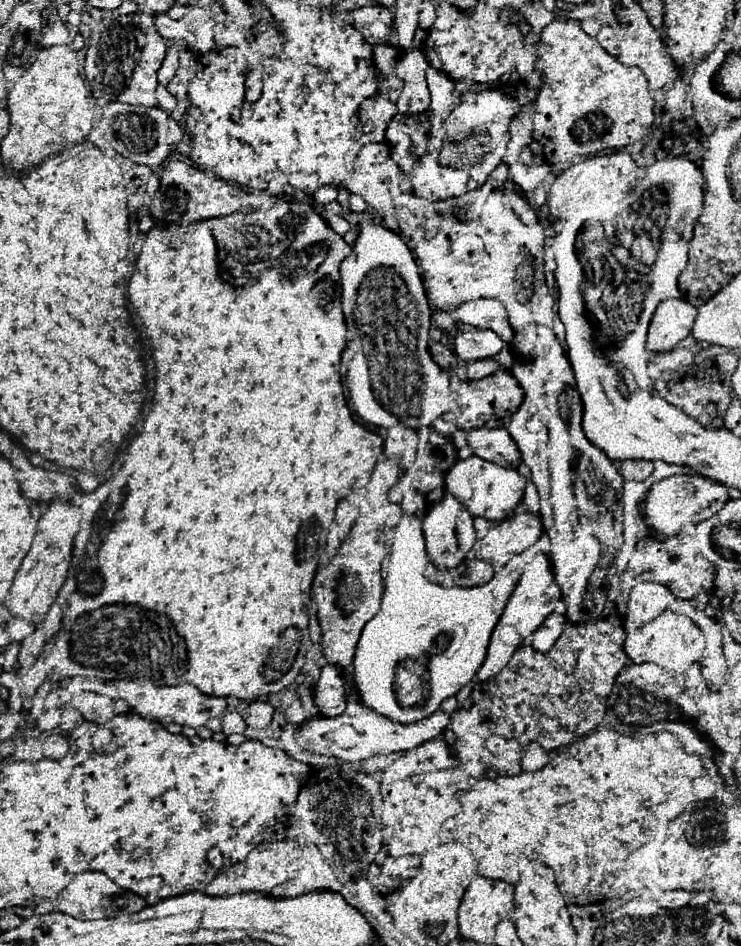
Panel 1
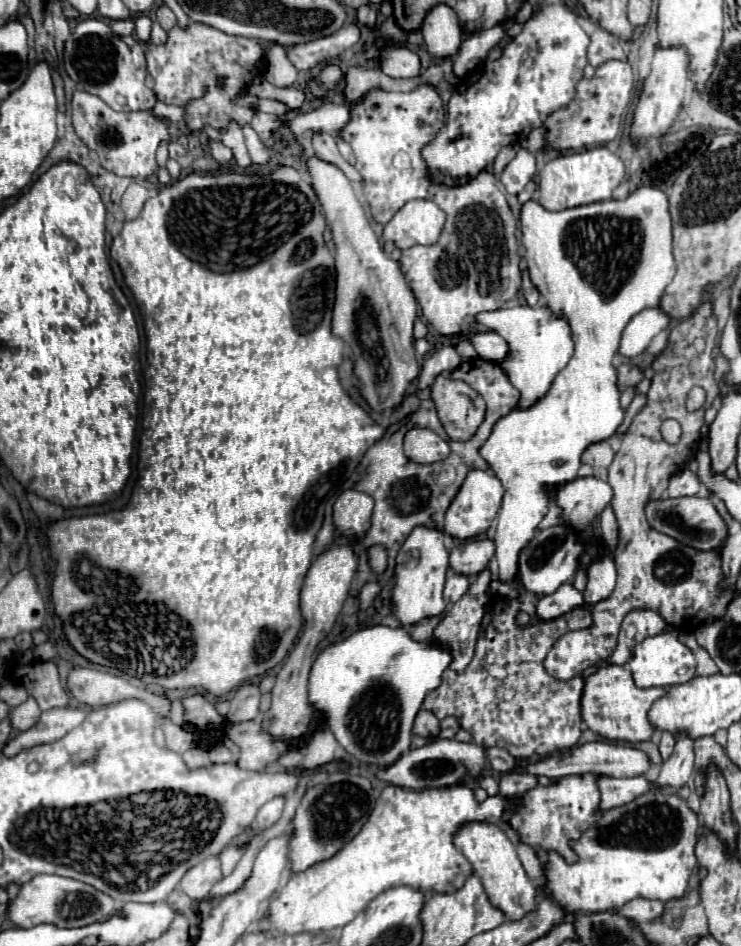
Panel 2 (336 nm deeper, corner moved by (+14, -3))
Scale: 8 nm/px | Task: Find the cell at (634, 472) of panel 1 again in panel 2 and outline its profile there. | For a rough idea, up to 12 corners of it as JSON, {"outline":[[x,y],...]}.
{"outline":[[614,435],[602,445],[590,445],[582,461],[608,469],[620,447]]}

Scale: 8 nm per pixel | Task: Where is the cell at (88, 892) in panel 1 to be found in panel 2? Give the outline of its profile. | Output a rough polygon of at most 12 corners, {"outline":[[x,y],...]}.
{"outline":[[36,875],[8,917],[82,927],[116,909],[88,883]]}

